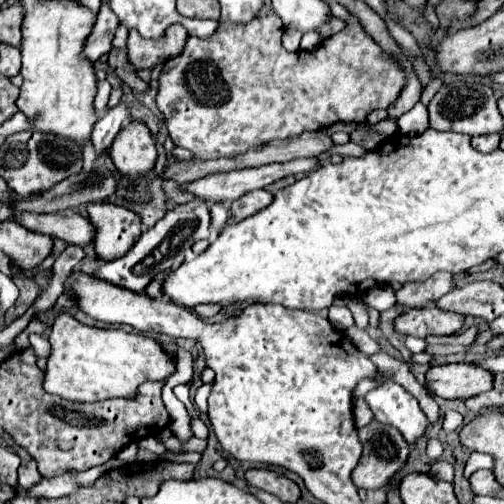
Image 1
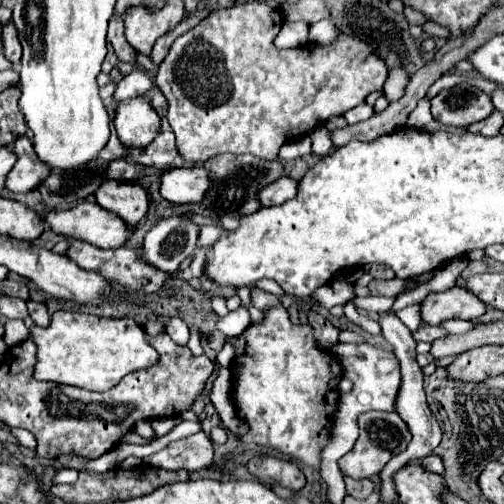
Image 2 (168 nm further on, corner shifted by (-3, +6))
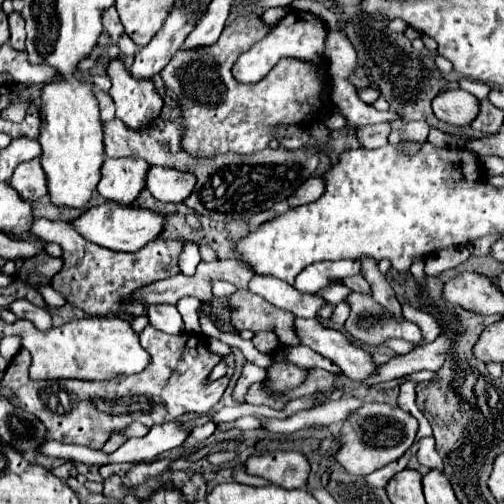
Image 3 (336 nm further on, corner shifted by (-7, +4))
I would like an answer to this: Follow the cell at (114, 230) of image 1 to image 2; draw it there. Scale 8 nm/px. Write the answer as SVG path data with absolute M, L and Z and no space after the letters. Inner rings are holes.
M106 181L96 191L96 203L122 217L126 227L132 231L148 213L148 189L144 183L118 183Z

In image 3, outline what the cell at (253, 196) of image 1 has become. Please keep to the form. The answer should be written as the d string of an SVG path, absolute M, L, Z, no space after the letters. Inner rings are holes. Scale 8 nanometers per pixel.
M312 177L312 179L304 181L304 185L292 195L292 199L288 199L288 205L298 207L298 205L312 203L312 201L320 199L322 193L324 193L324 179L322 177Z

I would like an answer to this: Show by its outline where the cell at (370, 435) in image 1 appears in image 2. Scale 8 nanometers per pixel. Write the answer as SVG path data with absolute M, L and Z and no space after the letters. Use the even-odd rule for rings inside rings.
M384 411L362 413L358 425L360 425L360 437L358 437L356 445L352 447L350 453L346 453L338 461L338 465L340 465L342 473L352 479L370 479L370 477L378 475L392 457L396 457L398 453L402 453L408 447L410 431L398 413L384 413Z

